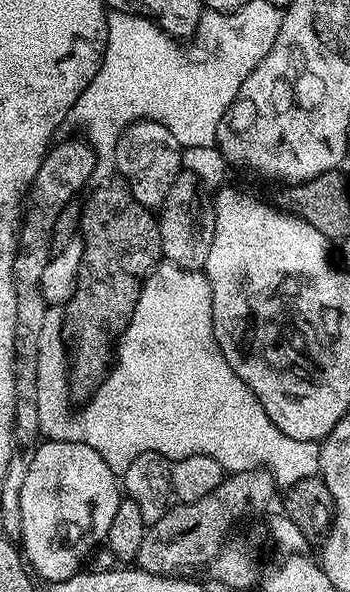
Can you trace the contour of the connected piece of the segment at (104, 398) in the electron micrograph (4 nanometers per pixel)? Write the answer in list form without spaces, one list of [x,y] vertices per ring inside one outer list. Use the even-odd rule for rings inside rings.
[[[159,263],[155,269],[149,270],[130,320],[117,338],[116,352],[108,372],[99,381],[98,388],[93,390],[91,401],[75,417],[70,417],[68,345],[64,340],[61,308],[47,308],[34,346],[34,413],[38,416],[41,436],[47,441],[75,441],[92,447],[115,475],[126,473],[132,459],[145,453],[159,453],[171,462],[197,453],[208,455],[216,459],[227,474],[265,471],[278,487],[295,485],[300,483],[300,479],[308,479],[318,473],[319,442],[284,435],[284,431],[268,419],[260,399],[250,390],[248,383],[244,383],[244,379],[232,371],[228,359],[224,359],[214,334],[212,291],[205,272],[181,269],[169,263]]]

